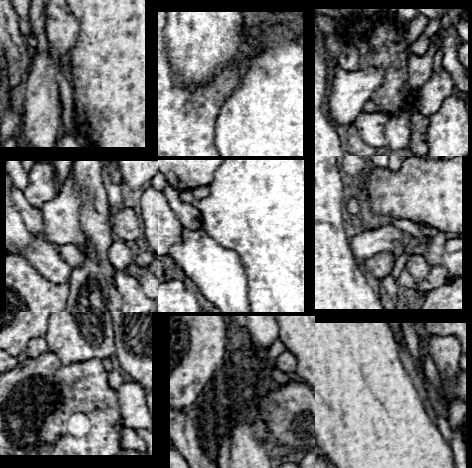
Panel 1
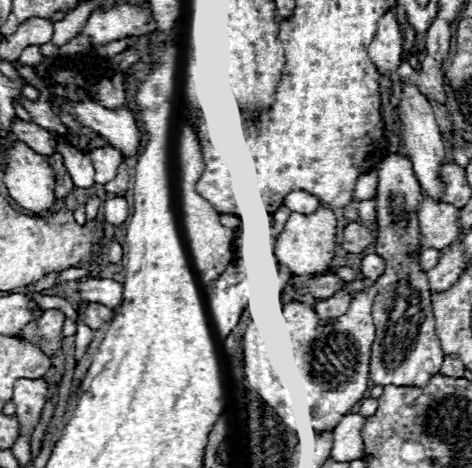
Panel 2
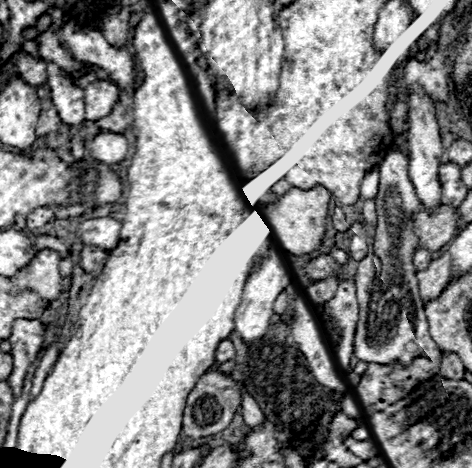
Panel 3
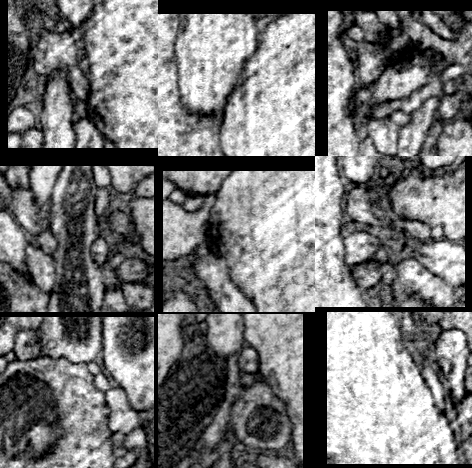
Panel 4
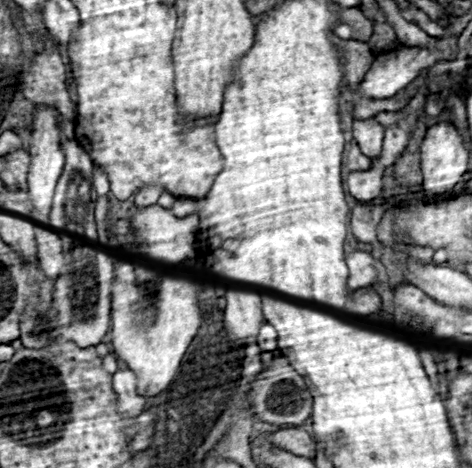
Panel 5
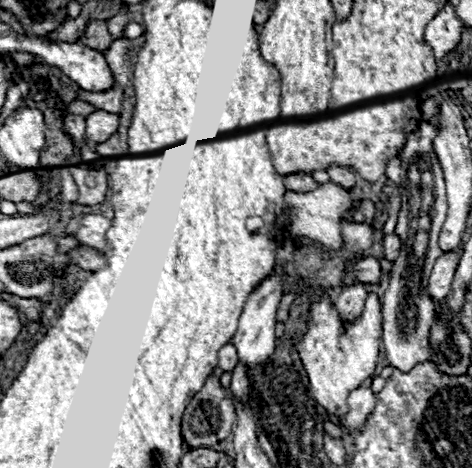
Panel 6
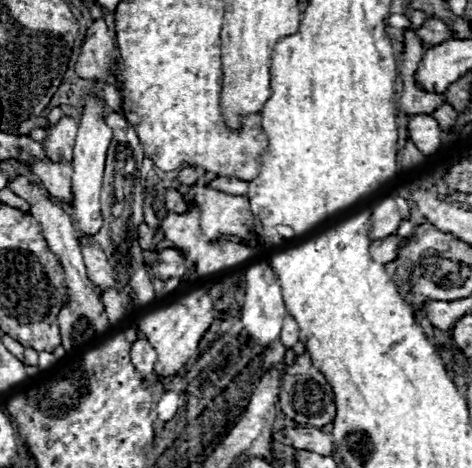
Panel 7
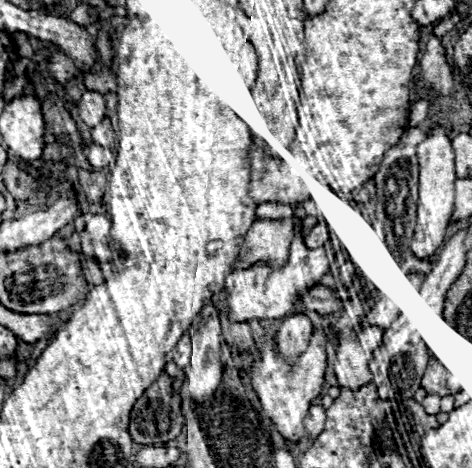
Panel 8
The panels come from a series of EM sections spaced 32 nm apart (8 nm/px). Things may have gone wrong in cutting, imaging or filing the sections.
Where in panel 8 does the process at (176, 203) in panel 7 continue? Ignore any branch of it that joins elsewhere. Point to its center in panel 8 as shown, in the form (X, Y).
(317, 235)

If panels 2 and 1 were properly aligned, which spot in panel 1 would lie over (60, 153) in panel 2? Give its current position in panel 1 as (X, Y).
(414, 113)

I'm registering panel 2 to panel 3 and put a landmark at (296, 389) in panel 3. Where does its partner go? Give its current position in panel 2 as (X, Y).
(266, 437)

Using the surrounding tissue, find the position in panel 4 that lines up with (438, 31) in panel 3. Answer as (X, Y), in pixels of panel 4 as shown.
(40, 5)

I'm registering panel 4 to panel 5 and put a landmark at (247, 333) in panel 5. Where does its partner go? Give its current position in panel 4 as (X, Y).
(229, 356)

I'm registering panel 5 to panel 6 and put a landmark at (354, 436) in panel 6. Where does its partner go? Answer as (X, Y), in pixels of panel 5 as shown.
(128, 419)

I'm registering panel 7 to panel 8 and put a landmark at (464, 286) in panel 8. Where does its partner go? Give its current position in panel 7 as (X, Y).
(42, 256)

